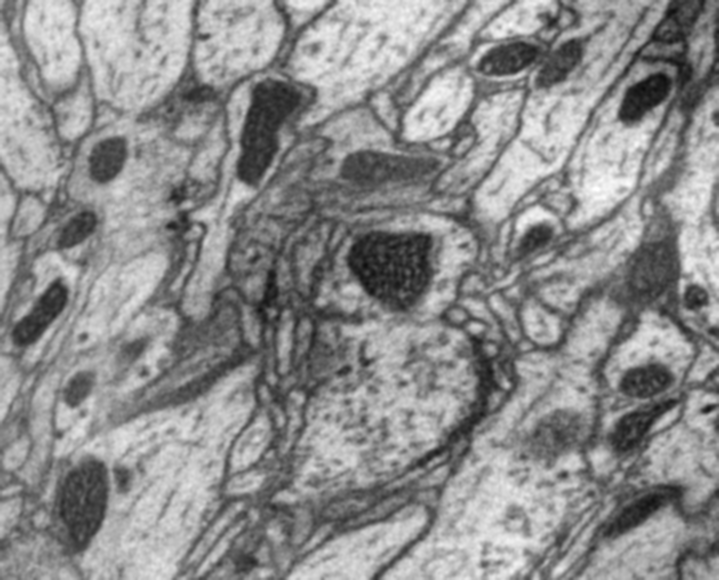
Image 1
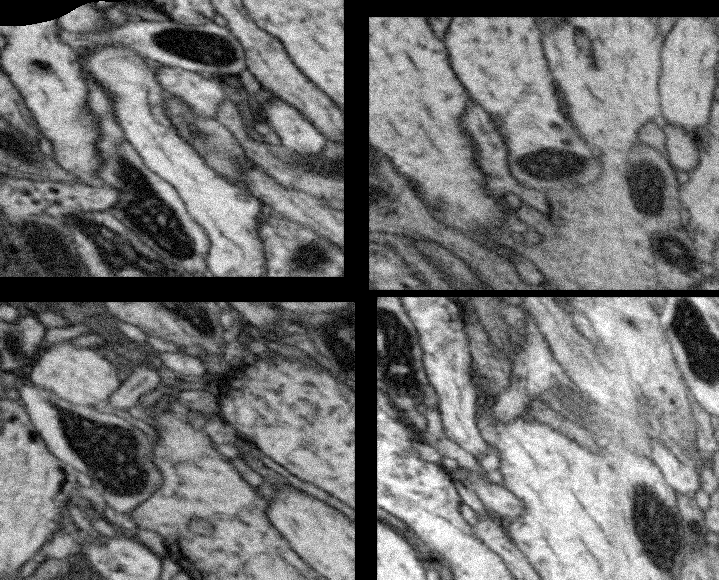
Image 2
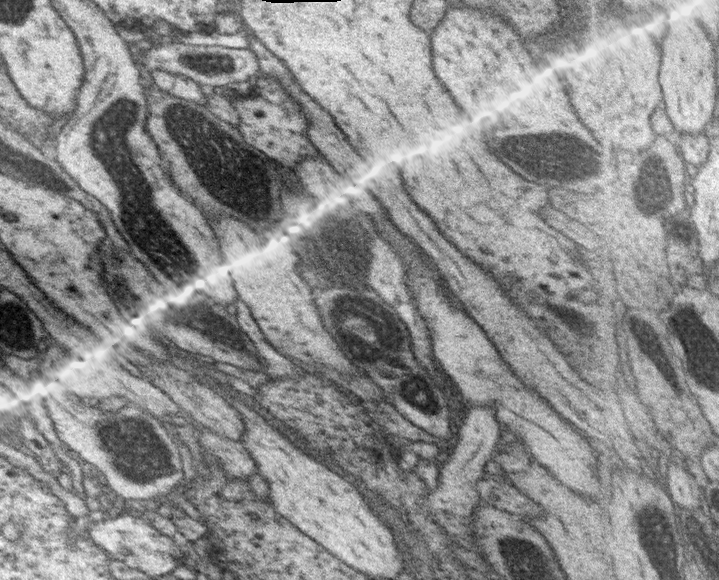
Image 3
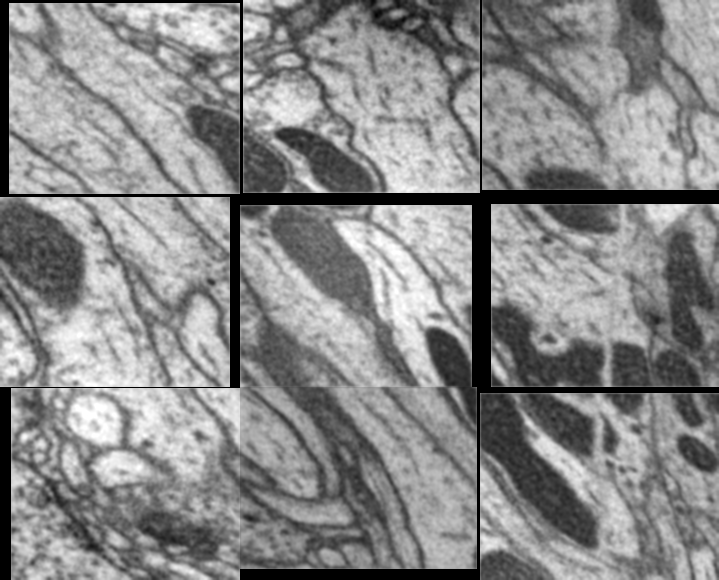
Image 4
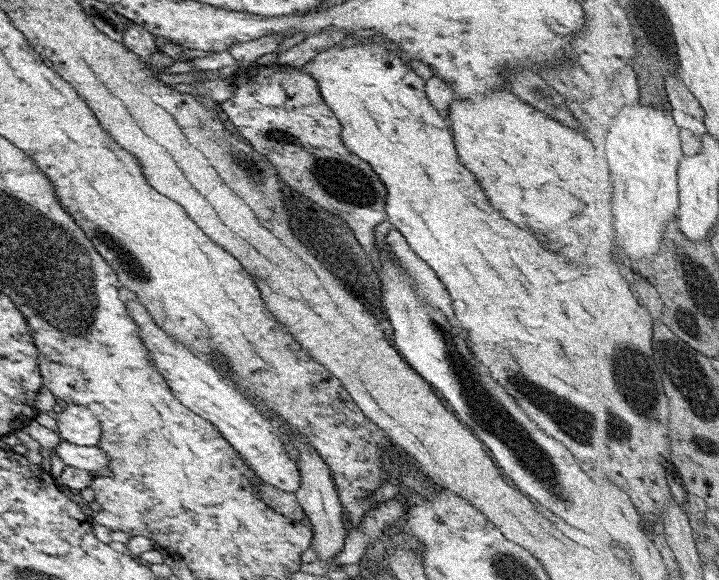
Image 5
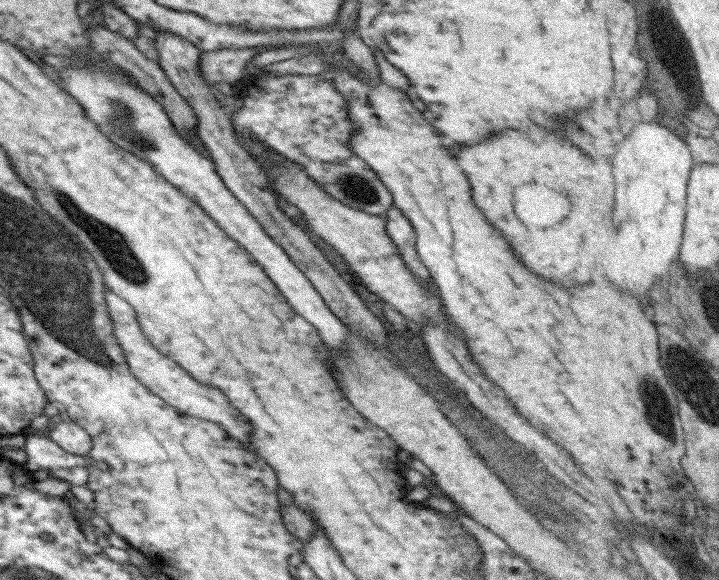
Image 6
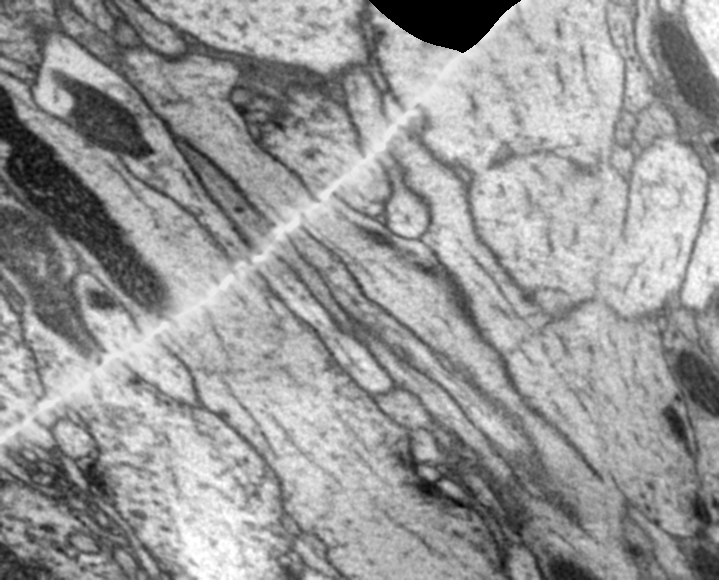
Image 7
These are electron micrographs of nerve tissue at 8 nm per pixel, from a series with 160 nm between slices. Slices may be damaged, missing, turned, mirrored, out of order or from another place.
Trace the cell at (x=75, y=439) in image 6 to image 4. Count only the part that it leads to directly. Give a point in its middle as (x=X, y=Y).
(x=95, y=418)

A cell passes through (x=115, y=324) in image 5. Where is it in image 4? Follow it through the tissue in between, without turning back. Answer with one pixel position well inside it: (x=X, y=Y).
(x=52, y=247)

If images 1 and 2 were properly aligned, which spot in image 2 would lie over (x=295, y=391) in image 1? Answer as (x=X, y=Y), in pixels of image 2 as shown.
(x=430, y=392)

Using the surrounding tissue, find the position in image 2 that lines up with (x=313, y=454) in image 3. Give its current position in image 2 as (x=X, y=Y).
(x=302, y=470)

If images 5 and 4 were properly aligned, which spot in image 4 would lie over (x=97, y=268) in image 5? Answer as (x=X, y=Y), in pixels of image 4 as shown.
(x=98, y=262)

